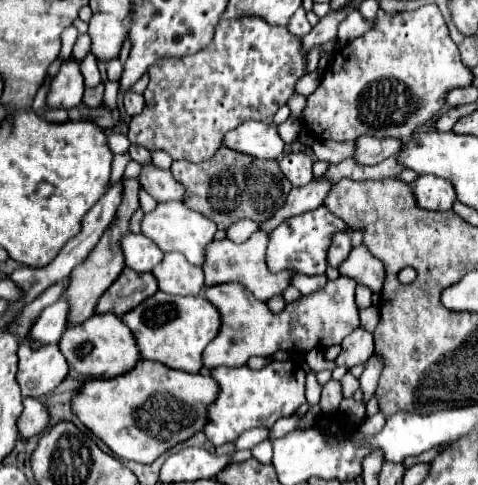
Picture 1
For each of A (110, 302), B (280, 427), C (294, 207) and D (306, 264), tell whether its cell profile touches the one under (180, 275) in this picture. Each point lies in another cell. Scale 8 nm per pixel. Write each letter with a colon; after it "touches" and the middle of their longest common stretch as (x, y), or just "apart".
A: touches (156, 280)
B: apart
C: apart
D: apart

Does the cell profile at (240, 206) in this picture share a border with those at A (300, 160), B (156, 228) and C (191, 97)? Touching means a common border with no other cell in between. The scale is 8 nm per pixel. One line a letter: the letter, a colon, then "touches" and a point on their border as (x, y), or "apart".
A: touches (284, 175)
B: touches (200, 213)
C: touches (201, 161)

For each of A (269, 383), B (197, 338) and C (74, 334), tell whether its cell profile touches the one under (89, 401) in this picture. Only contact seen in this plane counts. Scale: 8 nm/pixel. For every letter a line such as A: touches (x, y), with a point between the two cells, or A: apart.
A: touches (212, 402)
B: touches (170, 367)
C: touches (113, 377)

